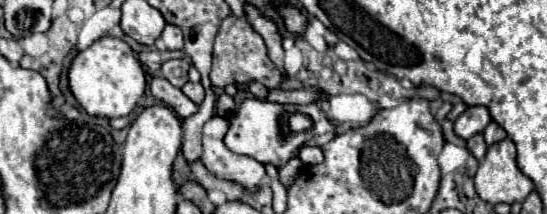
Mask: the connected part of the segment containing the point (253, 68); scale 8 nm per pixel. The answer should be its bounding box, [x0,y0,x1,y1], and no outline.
[210,16,286,90]

